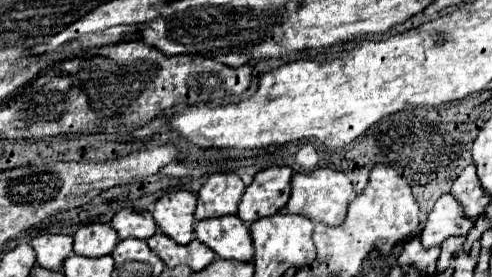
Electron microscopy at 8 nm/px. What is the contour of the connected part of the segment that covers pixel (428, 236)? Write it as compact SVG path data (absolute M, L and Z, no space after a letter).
M446 193L436 201L434 209L430 211L420 239L424 247L442 245L442 241L452 235L466 235L472 225L474 221L466 217L460 201L454 195Z

